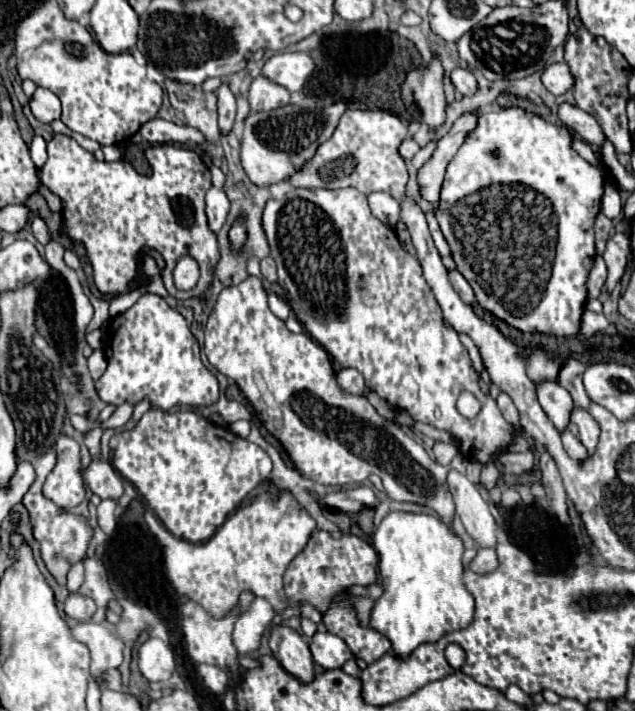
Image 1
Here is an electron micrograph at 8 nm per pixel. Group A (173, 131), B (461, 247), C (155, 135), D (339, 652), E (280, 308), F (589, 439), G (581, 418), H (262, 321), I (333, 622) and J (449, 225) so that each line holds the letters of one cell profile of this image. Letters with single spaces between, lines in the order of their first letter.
A C
B J
D
E
F G
H
I

